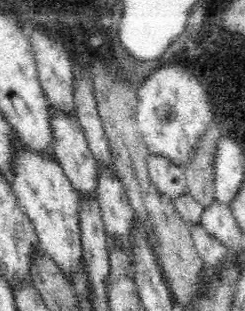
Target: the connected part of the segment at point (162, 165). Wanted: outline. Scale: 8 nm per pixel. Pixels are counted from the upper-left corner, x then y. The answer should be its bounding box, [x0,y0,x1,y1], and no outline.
[148,155,189,201]

